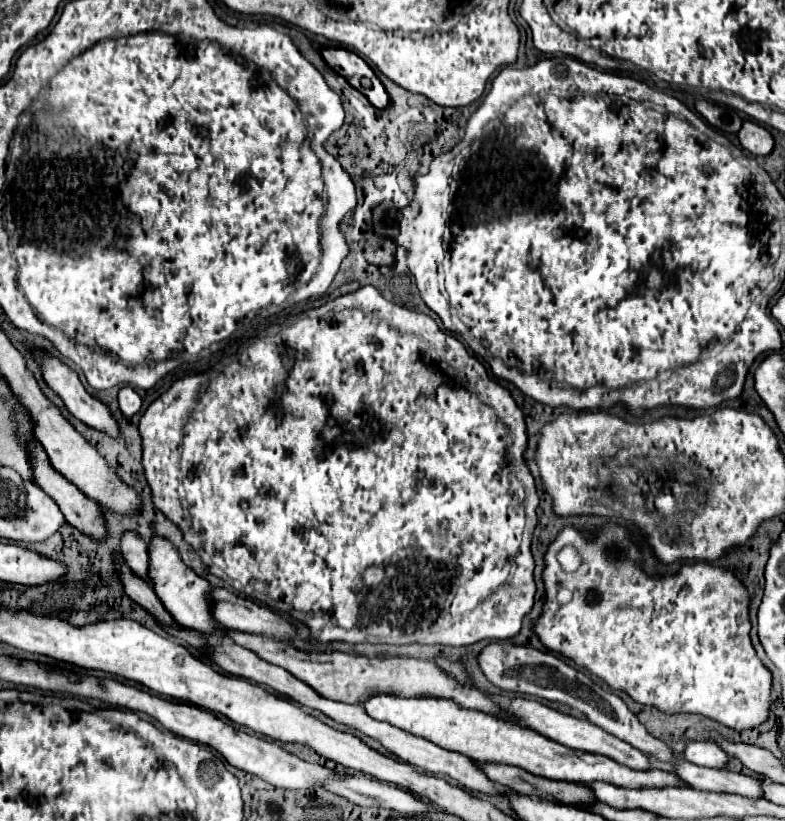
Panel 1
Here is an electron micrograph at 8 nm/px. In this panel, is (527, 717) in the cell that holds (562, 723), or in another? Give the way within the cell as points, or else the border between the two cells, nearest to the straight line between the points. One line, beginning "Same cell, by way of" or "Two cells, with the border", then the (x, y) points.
Same cell, by way of (544, 717)

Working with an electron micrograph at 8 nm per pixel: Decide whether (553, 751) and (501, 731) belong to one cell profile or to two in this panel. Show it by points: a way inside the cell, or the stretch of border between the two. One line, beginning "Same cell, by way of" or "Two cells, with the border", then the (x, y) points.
Same cell, by way of (527, 743)

